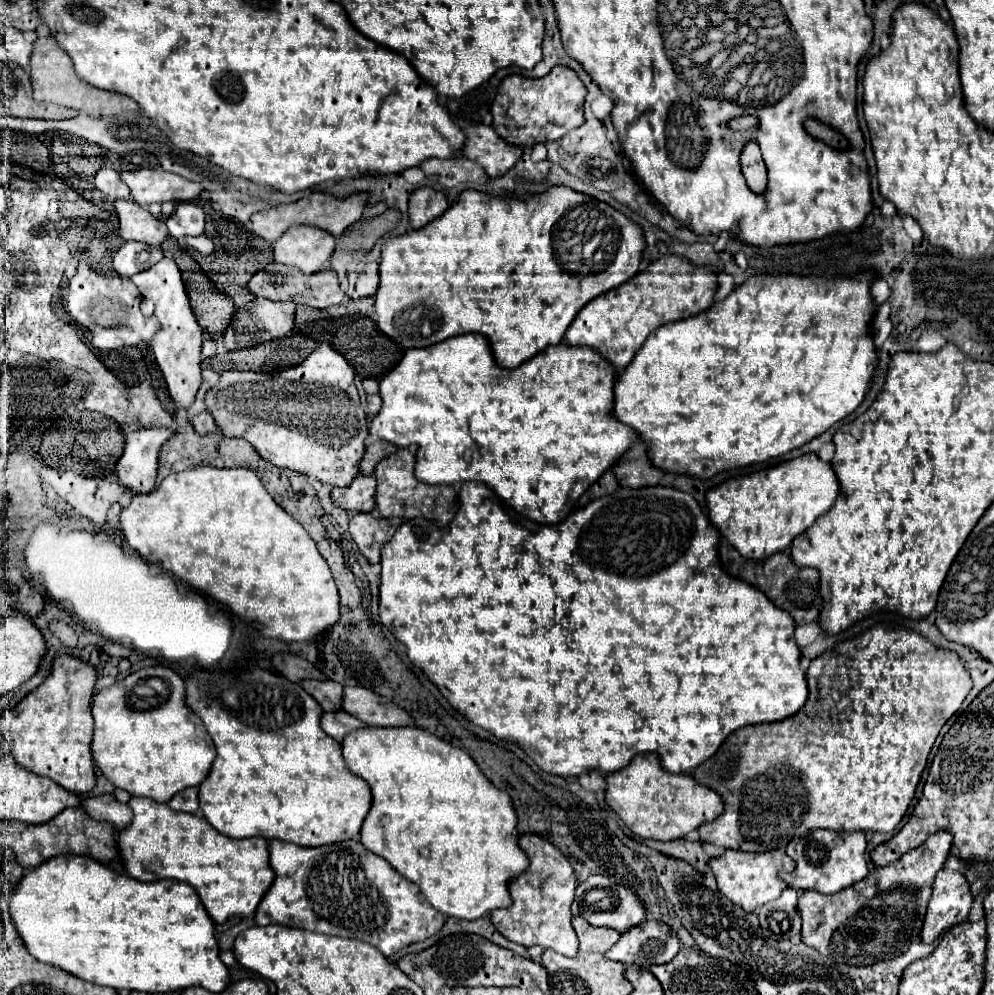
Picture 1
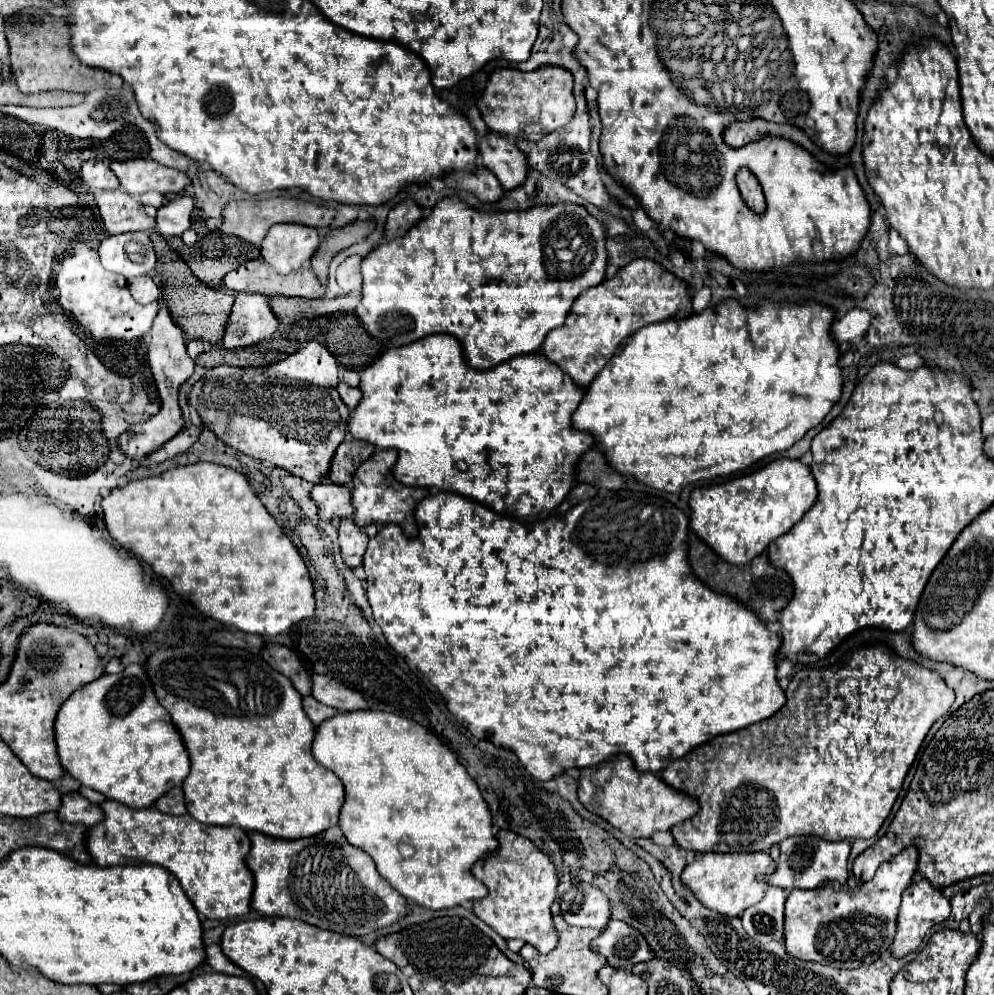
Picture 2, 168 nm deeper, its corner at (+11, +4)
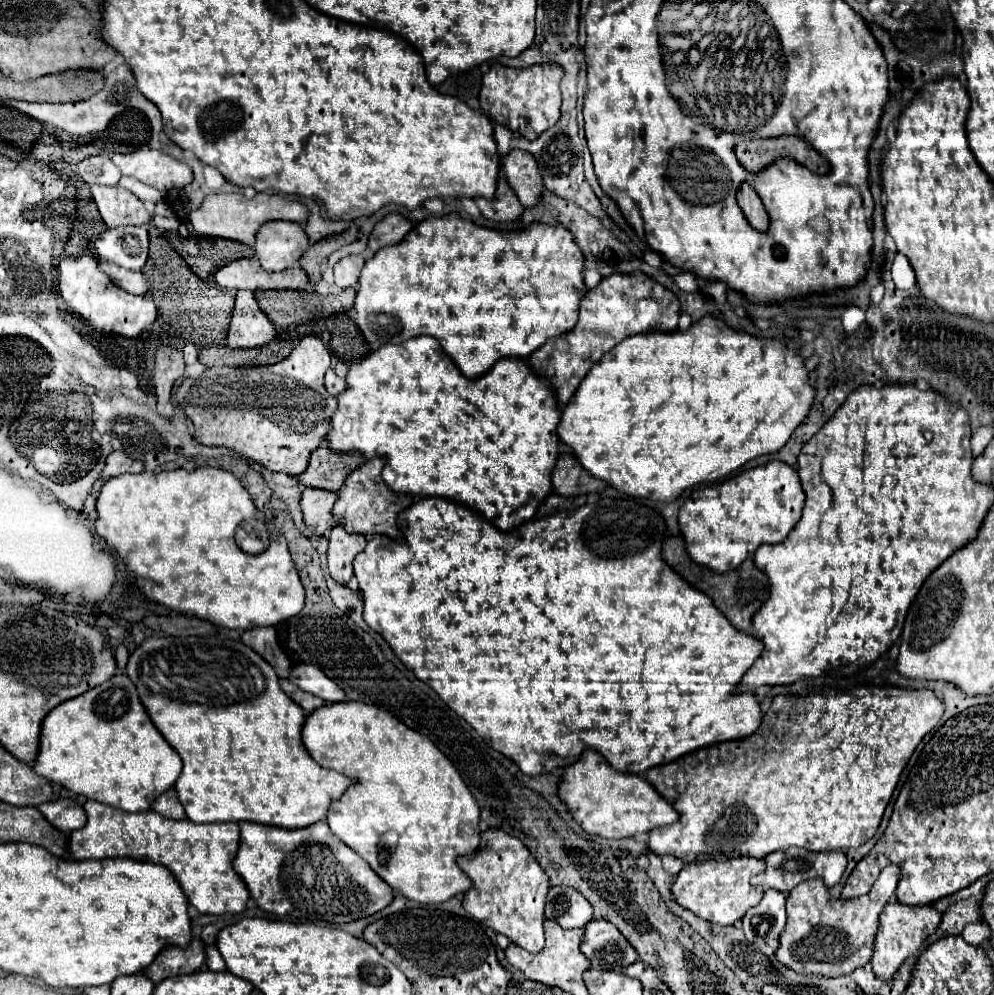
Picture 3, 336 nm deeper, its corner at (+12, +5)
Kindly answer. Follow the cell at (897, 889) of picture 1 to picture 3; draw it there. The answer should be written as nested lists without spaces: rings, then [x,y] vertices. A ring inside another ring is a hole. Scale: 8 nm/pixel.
[[[883,869],[881,879],[873,885],[869,895],[855,897],[849,901],[833,899],[833,893],[811,879],[811,883],[799,883],[787,897],[787,925],[779,939],[779,949],[775,953],[777,961],[793,969],[799,975],[821,975],[821,977],[841,977],[869,963],[873,951],[873,939],[883,907],[895,893],[899,873],[893,869]]]

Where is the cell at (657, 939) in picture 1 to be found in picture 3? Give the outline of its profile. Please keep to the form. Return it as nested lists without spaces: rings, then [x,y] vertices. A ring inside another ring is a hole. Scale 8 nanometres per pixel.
[[[593,919],[585,925],[581,951],[591,961],[591,969],[605,969],[615,973],[621,973],[639,957],[627,939],[623,939],[619,929],[603,919]]]

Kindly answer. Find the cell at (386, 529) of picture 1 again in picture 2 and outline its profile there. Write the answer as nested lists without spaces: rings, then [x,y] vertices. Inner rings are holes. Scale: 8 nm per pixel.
[[[342,518],[338,526],[338,542],[342,550],[342,558],[350,568],[358,568],[362,564],[362,556],[366,552],[368,542],[378,534],[378,526],[356,526],[352,518]]]

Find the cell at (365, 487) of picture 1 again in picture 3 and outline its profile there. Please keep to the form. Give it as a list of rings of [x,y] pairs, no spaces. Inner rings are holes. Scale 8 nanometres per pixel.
[[[305,489],[301,495],[301,511],[303,511],[303,521],[305,527],[311,531],[315,537],[323,537],[327,531],[331,531],[335,525],[339,525],[339,519],[331,515],[331,507],[335,503],[337,495],[329,491],[315,491],[315,489]]]

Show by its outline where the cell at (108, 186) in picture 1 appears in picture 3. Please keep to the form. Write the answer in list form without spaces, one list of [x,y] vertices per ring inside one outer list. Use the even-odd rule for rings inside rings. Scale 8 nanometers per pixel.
[[[105,155],[83,159],[77,165],[77,171],[87,185],[117,185],[121,179],[121,173],[115,169],[113,161]]]

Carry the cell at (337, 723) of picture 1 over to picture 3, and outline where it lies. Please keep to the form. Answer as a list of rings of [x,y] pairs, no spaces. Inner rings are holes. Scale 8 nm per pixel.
[[[279,679],[279,687],[281,687],[305,713],[311,713],[311,711],[315,711],[317,707],[325,705],[319,697],[315,697],[315,695],[311,695],[311,693],[305,693],[305,691],[301,691],[299,687],[295,687],[289,679]]]

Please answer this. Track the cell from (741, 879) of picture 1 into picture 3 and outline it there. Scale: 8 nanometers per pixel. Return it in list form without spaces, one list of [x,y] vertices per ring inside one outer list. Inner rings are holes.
[[[749,856],[735,857],[727,861],[709,861],[709,863],[691,863],[685,865],[673,887],[671,895],[675,903],[679,903],[683,909],[689,909],[697,917],[715,923],[715,925],[735,925],[745,911],[755,907],[759,899],[763,897],[761,887],[753,887],[749,879],[754,875],[763,873],[766,869],[764,859]]]

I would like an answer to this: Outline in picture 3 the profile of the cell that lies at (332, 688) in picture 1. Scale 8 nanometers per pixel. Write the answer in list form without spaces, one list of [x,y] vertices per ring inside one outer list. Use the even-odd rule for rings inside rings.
[[[273,627],[247,629],[247,631],[243,631],[241,641],[243,641],[247,647],[251,647],[253,651],[257,651],[267,663],[271,663],[271,667],[275,669],[275,673],[277,673],[279,677],[283,677],[283,679],[289,677],[291,661],[285,657],[283,649],[279,647]]]

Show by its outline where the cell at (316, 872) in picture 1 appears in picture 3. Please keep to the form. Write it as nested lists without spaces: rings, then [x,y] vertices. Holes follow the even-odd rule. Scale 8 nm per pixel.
[[[241,821],[235,873],[245,881],[255,903],[283,921],[339,925],[373,915],[393,901],[393,889],[367,867],[343,841],[331,835],[325,821],[303,829],[283,829]]]

